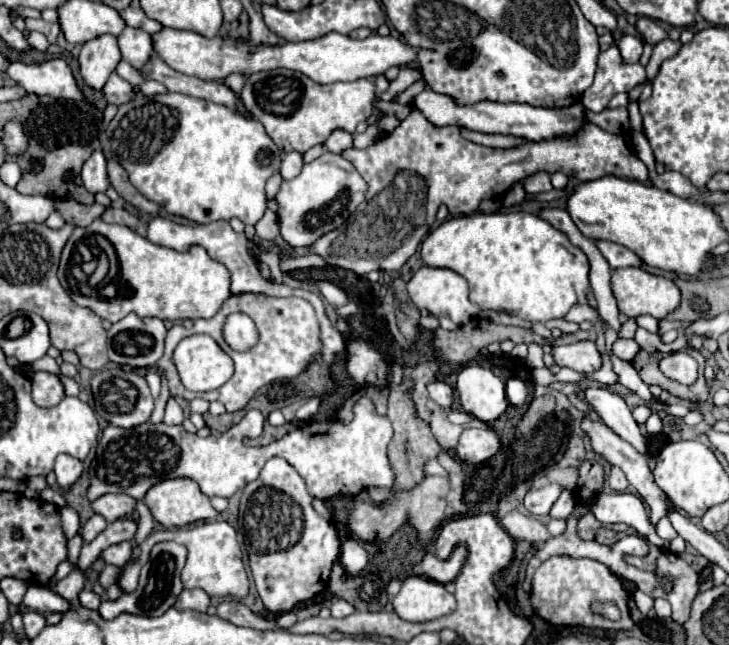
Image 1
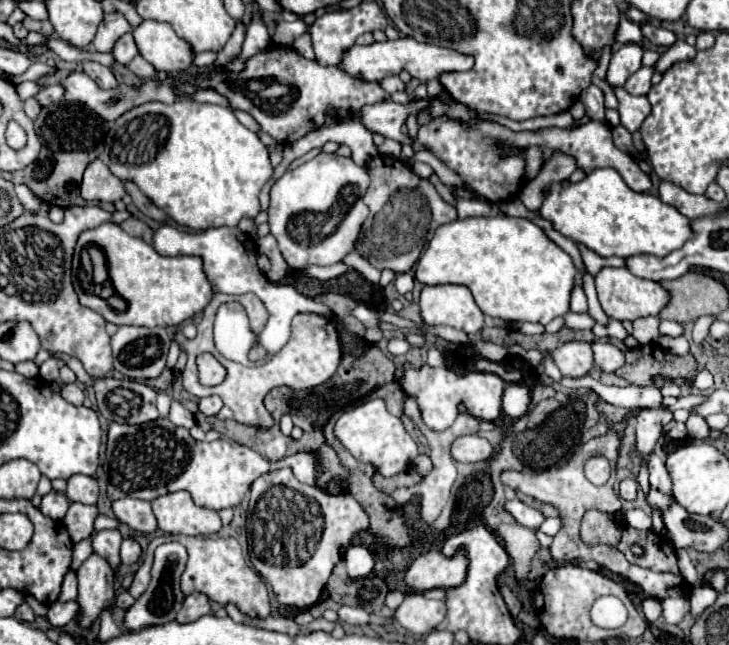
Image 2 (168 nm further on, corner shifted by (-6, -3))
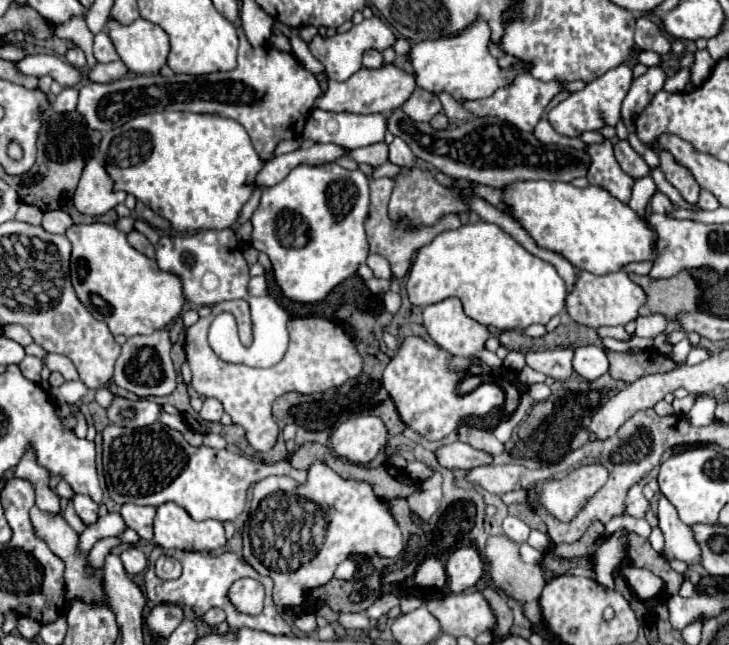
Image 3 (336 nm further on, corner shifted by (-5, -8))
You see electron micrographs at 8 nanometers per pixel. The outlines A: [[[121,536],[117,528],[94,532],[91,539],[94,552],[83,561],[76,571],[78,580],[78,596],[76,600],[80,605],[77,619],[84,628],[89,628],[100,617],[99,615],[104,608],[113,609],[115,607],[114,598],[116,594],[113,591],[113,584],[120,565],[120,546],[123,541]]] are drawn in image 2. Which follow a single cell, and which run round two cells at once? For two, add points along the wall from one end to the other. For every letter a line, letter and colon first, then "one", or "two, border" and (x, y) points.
A: two, border (93, 552), (100, 554), (116, 572)

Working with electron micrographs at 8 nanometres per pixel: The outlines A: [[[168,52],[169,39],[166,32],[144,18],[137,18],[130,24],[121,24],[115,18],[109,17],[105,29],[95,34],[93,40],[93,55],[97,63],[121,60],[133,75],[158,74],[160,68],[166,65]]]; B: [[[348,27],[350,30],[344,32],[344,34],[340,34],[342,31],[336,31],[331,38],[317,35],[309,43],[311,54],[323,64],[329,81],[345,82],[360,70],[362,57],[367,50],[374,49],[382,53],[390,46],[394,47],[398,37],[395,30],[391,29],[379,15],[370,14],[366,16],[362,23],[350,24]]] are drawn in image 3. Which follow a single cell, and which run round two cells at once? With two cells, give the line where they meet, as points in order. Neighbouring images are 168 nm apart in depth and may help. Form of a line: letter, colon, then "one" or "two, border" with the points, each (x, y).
A: two, border (104, 29), (112, 44), (119, 59)
B: one

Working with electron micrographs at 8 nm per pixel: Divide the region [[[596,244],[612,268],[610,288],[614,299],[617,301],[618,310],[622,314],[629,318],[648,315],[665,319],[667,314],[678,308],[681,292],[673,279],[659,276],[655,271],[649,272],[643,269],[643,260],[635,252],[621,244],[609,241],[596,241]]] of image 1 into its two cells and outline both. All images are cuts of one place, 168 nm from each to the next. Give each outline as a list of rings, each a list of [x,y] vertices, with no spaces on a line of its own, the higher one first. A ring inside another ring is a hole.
[[[596,241],[596,244],[612,269],[627,267],[642,268],[643,266],[643,260],[635,252],[621,244],[609,241]]]
[[[643,268],[612,269],[610,288],[614,299],[617,301],[618,310],[629,318],[648,315],[658,319],[665,319],[667,314],[678,308],[681,301],[681,292],[673,279],[659,276],[657,272],[649,272]]]

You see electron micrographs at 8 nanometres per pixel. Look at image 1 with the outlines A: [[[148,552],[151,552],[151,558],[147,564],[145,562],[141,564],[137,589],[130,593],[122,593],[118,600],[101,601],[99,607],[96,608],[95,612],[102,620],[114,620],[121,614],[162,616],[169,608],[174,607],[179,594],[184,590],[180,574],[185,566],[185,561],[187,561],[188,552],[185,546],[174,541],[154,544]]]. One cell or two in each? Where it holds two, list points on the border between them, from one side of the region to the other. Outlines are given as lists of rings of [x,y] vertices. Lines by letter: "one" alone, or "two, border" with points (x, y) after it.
A: one

